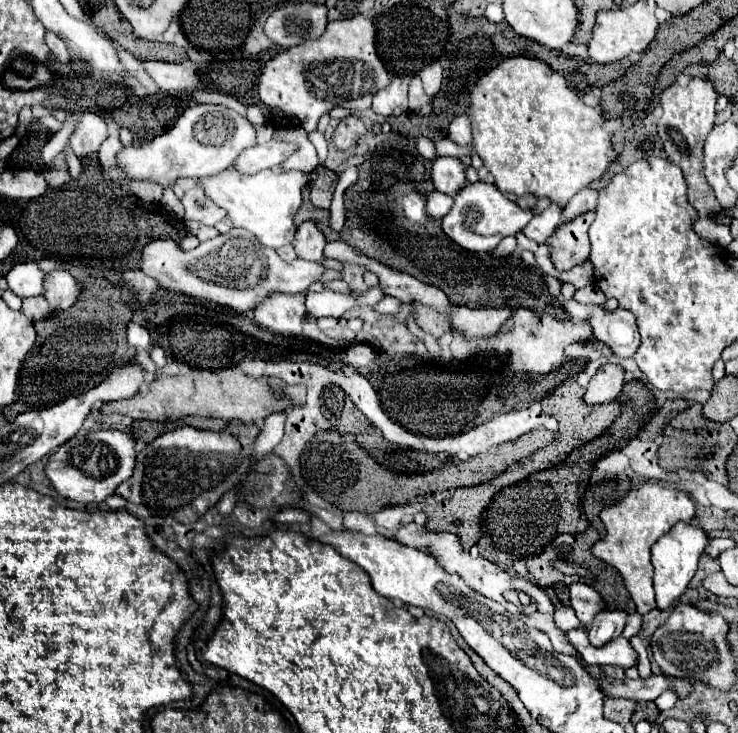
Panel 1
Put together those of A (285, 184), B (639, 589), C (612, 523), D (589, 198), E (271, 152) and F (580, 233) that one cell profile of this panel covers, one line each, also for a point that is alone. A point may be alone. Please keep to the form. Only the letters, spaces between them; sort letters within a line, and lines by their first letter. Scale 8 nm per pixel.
A
B C
D
E
F

